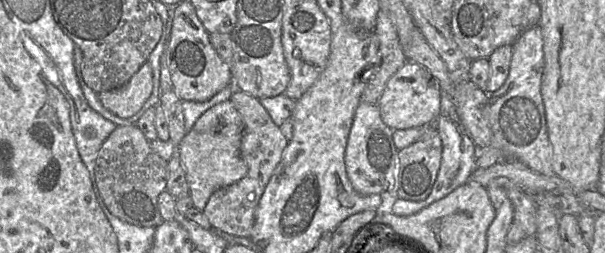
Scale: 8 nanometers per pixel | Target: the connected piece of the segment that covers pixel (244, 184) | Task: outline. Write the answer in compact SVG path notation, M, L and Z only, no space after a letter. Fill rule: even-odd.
M235 90L229 99L244 121L241 140L241 156L248 172L244 178L216 190L203 209L213 229L240 237L250 237L255 223L256 209L276 166L282 158L288 141L272 120L259 99L240 90Z

